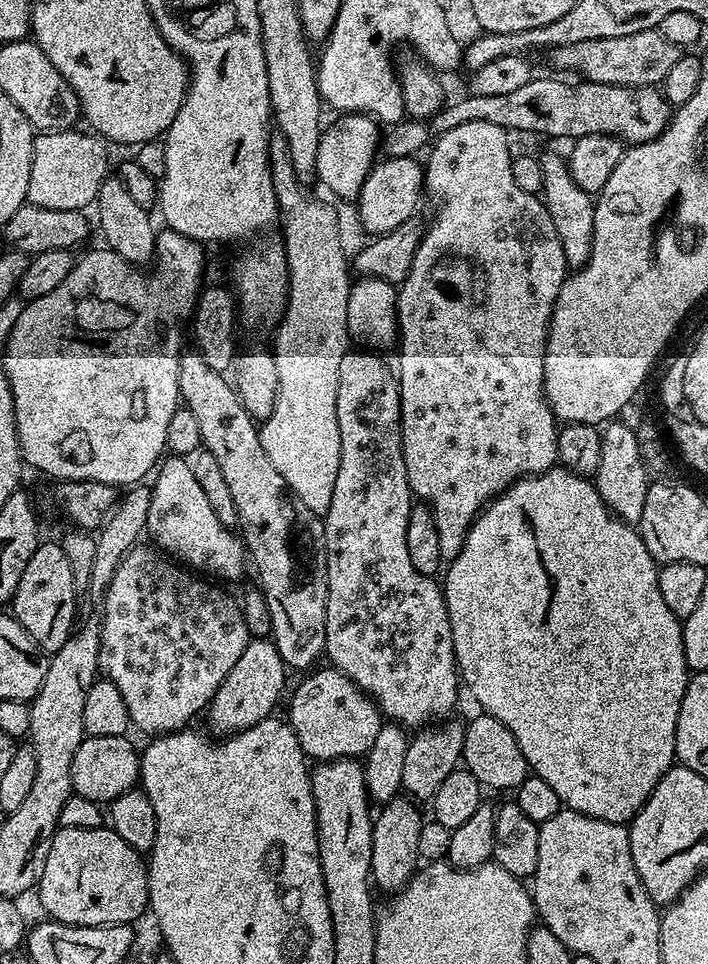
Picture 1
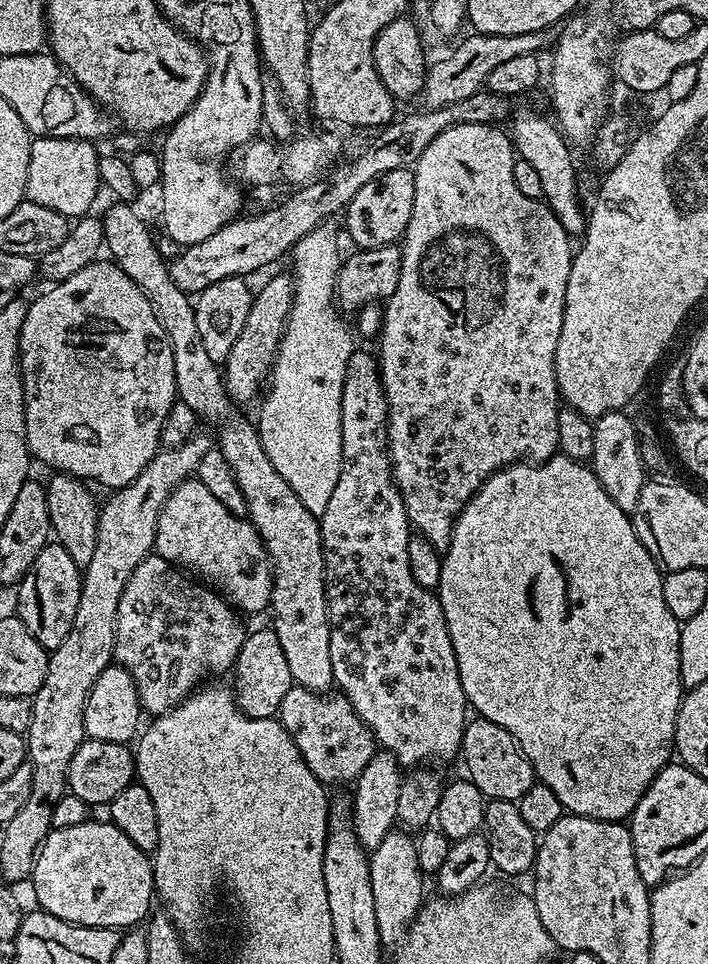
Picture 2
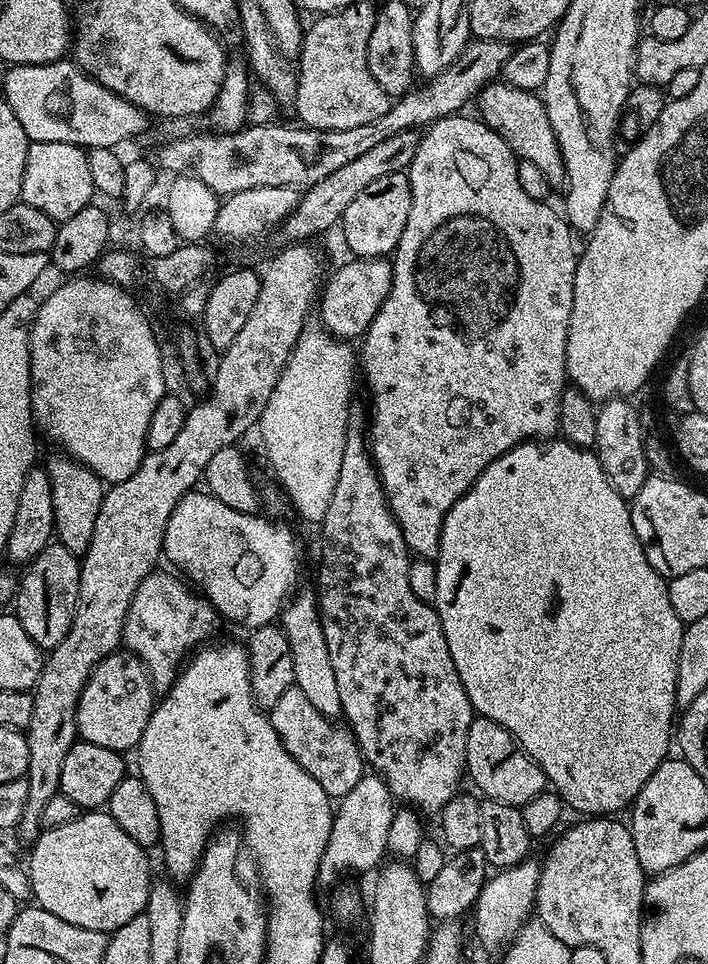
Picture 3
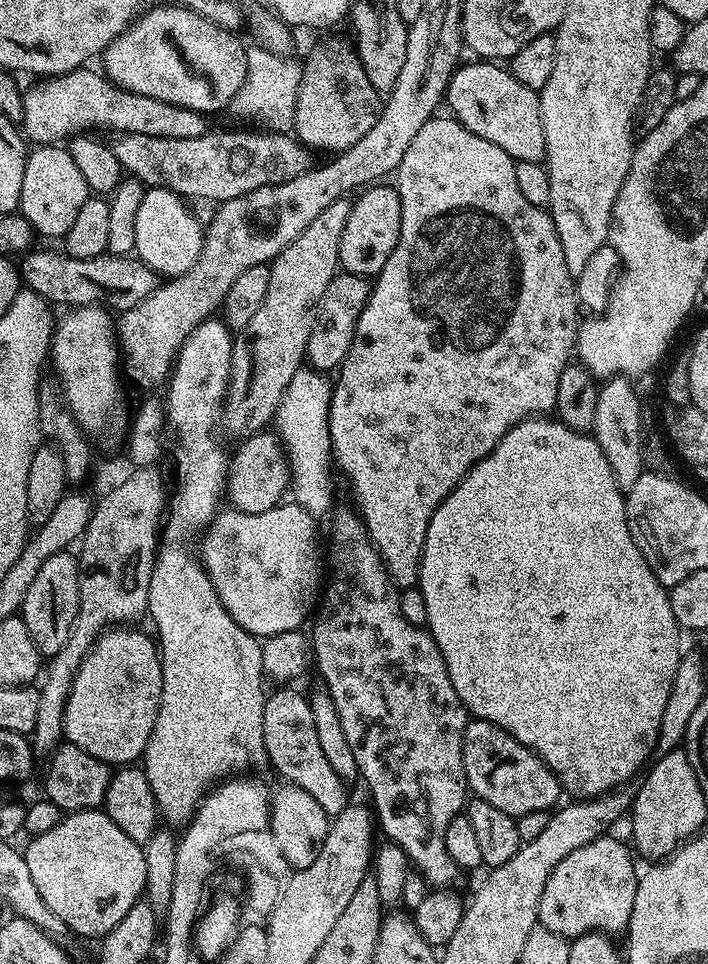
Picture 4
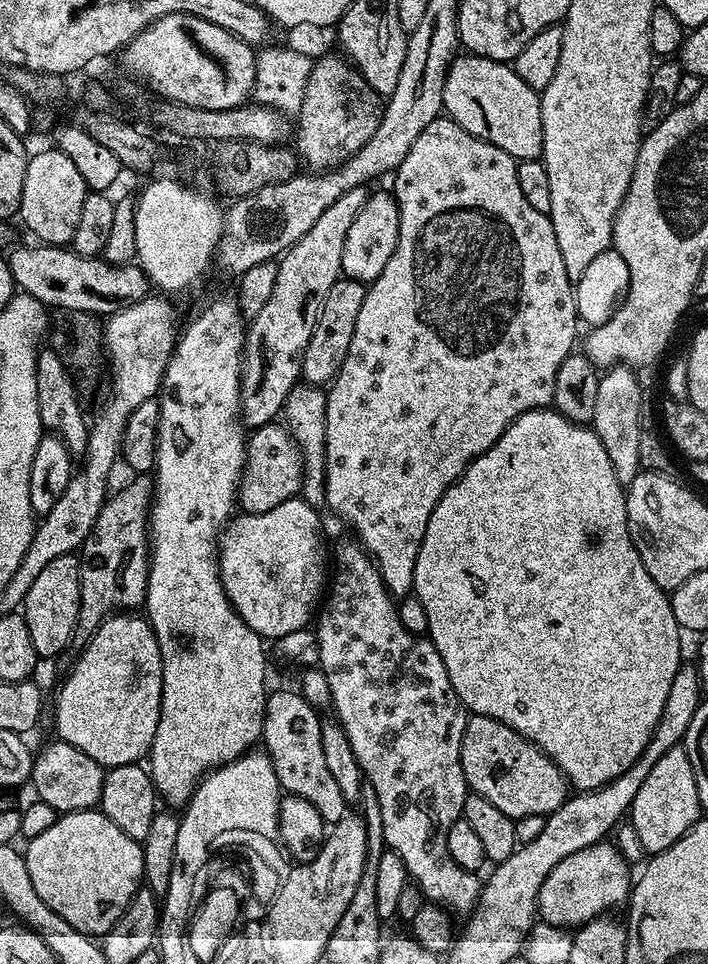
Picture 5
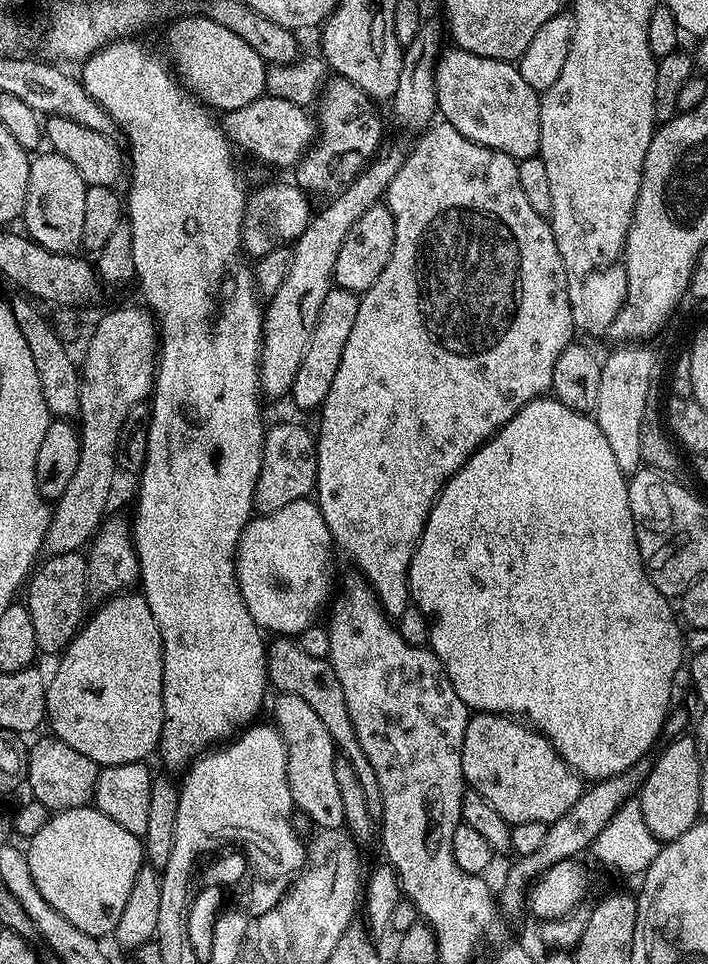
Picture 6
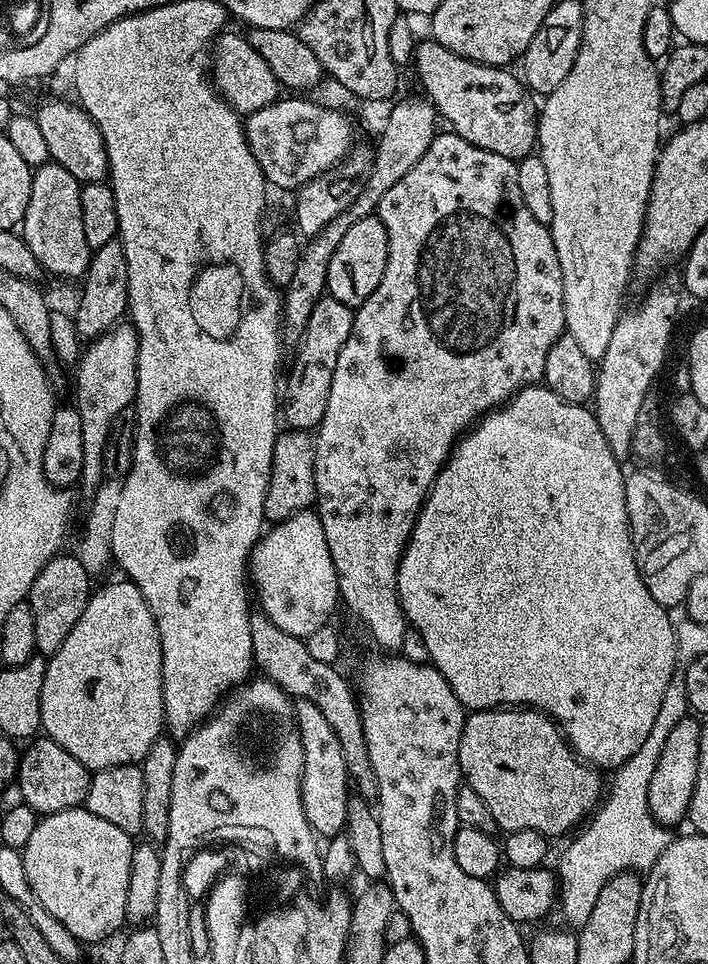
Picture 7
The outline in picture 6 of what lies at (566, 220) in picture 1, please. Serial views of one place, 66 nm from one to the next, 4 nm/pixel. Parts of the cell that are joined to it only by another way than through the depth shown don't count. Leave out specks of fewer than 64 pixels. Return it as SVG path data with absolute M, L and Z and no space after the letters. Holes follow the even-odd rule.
M452 46L441 51L436 62L436 107L439 115L466 138L487 148L498 150L517 162L537 155L540 150L540 98L522 79L519 67L507 60L482 58L466 50Z

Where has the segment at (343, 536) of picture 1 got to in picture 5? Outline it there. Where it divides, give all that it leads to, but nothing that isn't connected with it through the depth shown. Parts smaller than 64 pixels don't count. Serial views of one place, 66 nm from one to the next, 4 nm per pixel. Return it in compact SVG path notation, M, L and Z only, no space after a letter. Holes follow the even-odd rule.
M351 543L340 544L336 548L336 569L330 572L330 583L327 585L326 595L319 605L319 608L321 607L320 617L317 618L316 624L314 623L318 654L320 655L318 667L321 672L326 674L326 682L330 682L331 707L336 708L335 719L343 728L346 738L354 750L354 758L358 758L358 766L364 771L365 781L372 784L374 794L378 794L378 806L382 806L385 845L402 858L411 883L415 887L416 884L420 887L420 892L424 895L425 901L439 902L445 909L451 910L453 913L464 912L463 914L468 914L476 907L476 901L480 899L482 880L477 873L467 872L465 868L458 866L458 862L454 862L454 858L450 858L450 854L446 850L446 834L452 823L461 819L464 811L464 800L470 795L470 789L460 761L460 743L462 742L462 734L468 725L469 713L466 711L464 703L458 698L458 694L450 682L450 674L446 674L446 666L442 662L438 650L432 645L431 639L427 635L411 633L403 626L397 612L397 601L388 591L387 586L384 585L380 571L376 568L375 560L364 551L359 543Z

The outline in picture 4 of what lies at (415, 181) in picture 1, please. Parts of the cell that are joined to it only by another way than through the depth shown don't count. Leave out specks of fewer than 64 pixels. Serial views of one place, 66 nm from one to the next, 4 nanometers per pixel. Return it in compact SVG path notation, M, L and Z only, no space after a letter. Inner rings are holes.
M376 182L365 187L357 195L361 196L351 201L352 209L340 235L339 267L345 272L375 278L386 266L390 254L394 254L394 246L398 246L402 230L402 202L395 186L386 183Z

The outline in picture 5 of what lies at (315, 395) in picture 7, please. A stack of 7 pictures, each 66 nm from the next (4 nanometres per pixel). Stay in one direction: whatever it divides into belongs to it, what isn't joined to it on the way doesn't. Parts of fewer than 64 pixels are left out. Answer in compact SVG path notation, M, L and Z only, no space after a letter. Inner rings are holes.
M347 278L336 280L334 286L330 286L314 322L314 334L310 334L310 342L304 351L300 374L305 385L328 386L335 380L346 358L346 350L350 350L350 338L354 338L354 322L358 322L358 310L362 310L365 291L361 281Z

